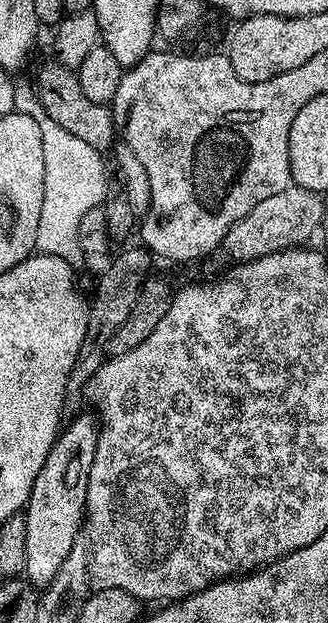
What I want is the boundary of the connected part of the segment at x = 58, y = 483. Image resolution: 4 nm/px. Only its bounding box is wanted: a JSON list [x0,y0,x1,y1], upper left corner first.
[24,411,99,586]

